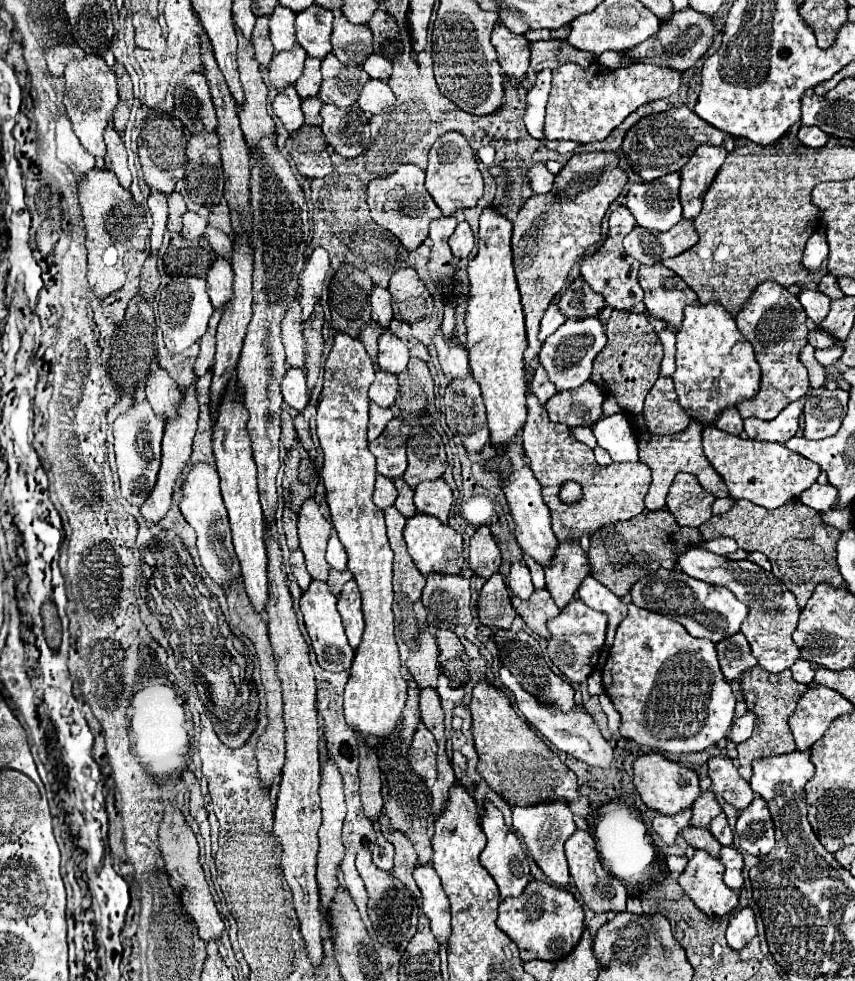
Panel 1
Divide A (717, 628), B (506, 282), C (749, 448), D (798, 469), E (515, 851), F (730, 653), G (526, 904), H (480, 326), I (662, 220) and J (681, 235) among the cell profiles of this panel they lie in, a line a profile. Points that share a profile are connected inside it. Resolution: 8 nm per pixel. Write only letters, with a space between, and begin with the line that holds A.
A
B H
C D
E
F
G
I
J

